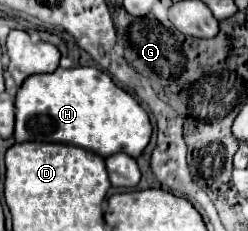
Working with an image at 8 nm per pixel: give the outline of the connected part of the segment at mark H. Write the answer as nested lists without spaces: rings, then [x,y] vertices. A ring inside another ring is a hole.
[[[94,67],[62,69],[54,73],[30,75],[16,93],[16,143],[24,141],[54,141],[70,143],[100,157],[110,157],[118,151],[138,157],[150,141],[152,125],[148,113],[138,101],[120,89],[108,73]]]

